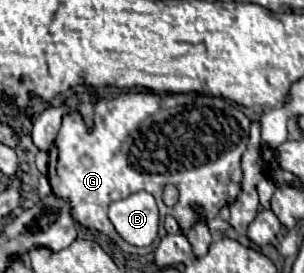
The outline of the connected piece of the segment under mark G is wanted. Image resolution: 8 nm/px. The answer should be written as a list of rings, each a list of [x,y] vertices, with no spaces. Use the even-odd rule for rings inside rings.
[[[82,93],[76,101],[94,105],[94,129],[88,131],[78,111],[62,117],[58,147],[54,141],[56,151],[50,151],[48,179],[58,197],[72,201],[72,215],[80,225],[106,235],[128,253],[146,255],[156,251],[154,243],[138,249],[120,239],[116,229],[110,225],[106,211],[112,201],[128,197],[136,191],[152,193],[160,207],[158,237],[162,239],[166,235],[166,215],[174,215],[186,233],[196,223],[196,215],[190,207],[192,203],[202,205],[206,219],[214,219],[224,205],[232,205],[234,199],[238,199],[242,191],[240,159],[248,145],[250,121],[240,109],[236,109],[236,105],[212,95],[198,95],[196,105],[194,93],[118,93],[112,97],[98,97],[96,101],[94,93]],[[168,183],[176,185],[180,193],[174,207],[166,207],[162,201],[162,191]]]

